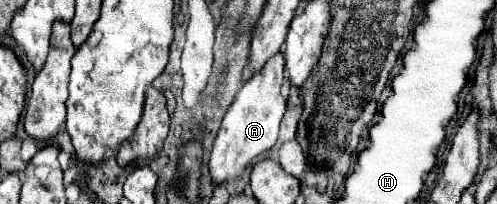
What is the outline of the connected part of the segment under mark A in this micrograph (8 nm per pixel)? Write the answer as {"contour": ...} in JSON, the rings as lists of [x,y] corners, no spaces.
{"contour":[[[277,53],[269,63],[265,63],[263,71],[253,75],[237,93],[233,105],[229,107],[227,115],[223,117],[221,129],[215,137],[211,157],[209,157],[209,173],[213,185],[229,183],[235,179],[241,179],[251,159],[259,157],[261,153],[269,151],[277,141],[279,121],[285,113],[285,99],[281,97],[281,85],[283,85],[283,53]]]}

